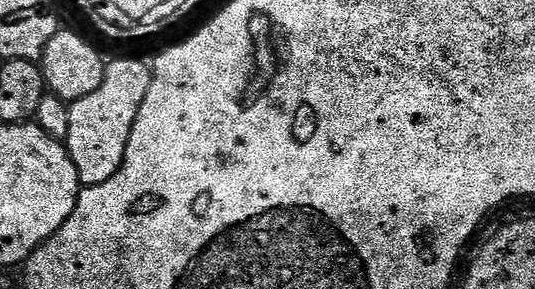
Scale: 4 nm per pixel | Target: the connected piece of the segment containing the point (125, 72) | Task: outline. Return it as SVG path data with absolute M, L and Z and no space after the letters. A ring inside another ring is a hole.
M134 57L111 60L100 87L96 87L92 95L84 95L84 99L70 105L68 135L64 144L83 186L108 183L108 179L120 171L140 103L144 103L144 95L148 95L151 76L152 69L147 62L145 65Z

